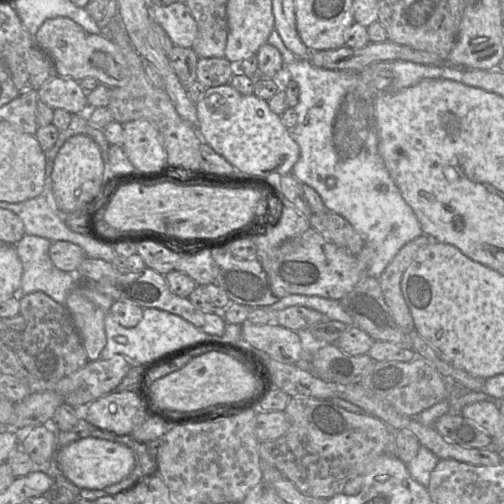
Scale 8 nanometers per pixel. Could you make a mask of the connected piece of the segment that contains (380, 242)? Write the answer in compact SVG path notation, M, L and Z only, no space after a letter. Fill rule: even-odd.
M276 29L270 33L267 42L277 48L282 56L285 79L293 79L299 87L299 101L294 107L297 123L289 130L291 137L299 145L300 157L292 169L292 174L301 184L311 186L319 194L327 209L346 219L364 240L365 245L374 249L375 257L365 274L379 280L399 250L423 232L415 213L403 199L379 153L374 100L377 93L396 93L417 85L416 79L419 76L415 70L418 68L414 68L413 62L405 60L377 62L376 67L390 70L394 78L387 90L376 91L362 80L358 72L328 70L296 57L285 47Z

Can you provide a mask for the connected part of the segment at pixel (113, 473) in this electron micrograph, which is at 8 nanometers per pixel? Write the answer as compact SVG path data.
M94 437L82 438L62 447L57 459L64 476L80 489L105 489L122 481L135 466L134 455L127 446Z

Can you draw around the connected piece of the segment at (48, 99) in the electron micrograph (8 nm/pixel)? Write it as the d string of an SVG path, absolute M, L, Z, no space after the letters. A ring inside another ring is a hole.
M54 75L37 90L39 100L52 109L63 109L71 114L81 112L87 105L85 90L77 80Z

